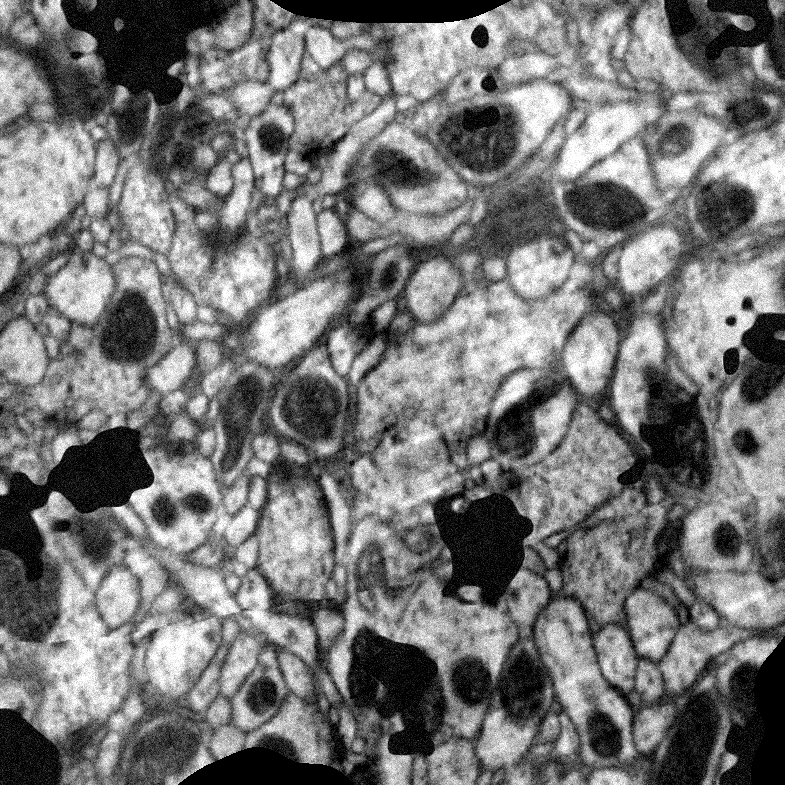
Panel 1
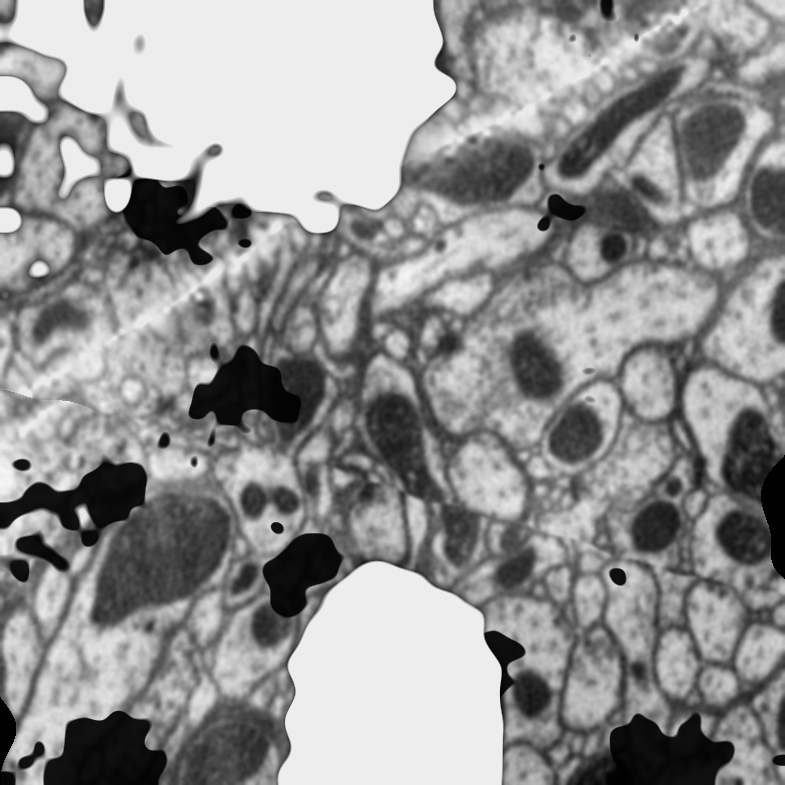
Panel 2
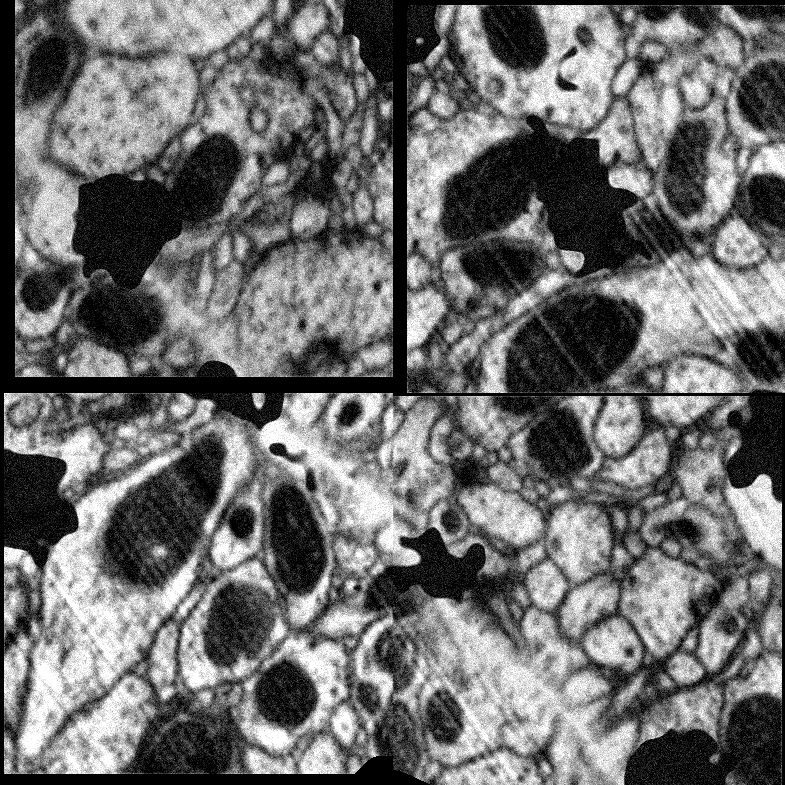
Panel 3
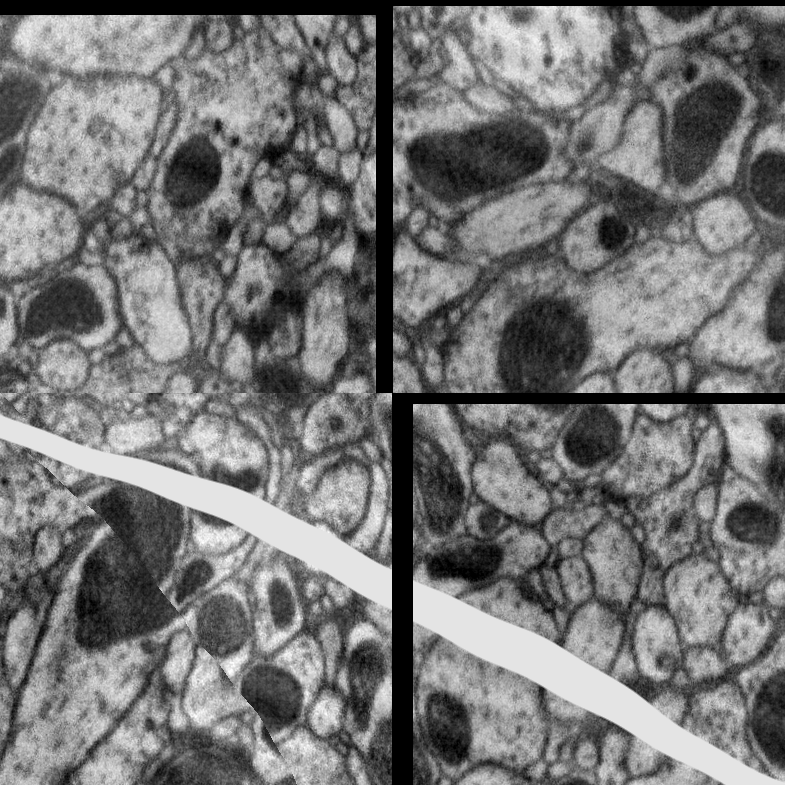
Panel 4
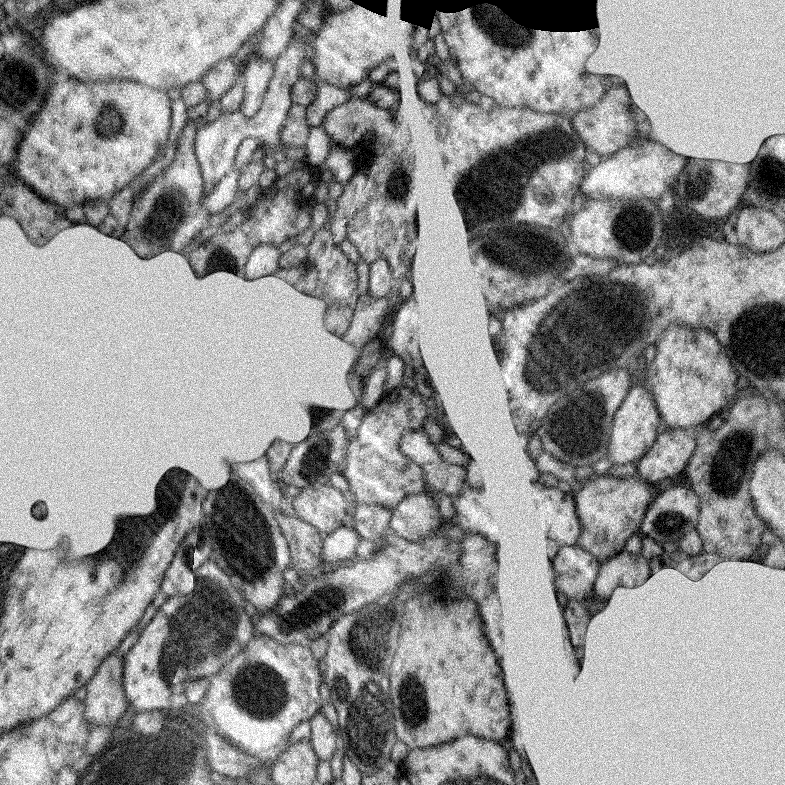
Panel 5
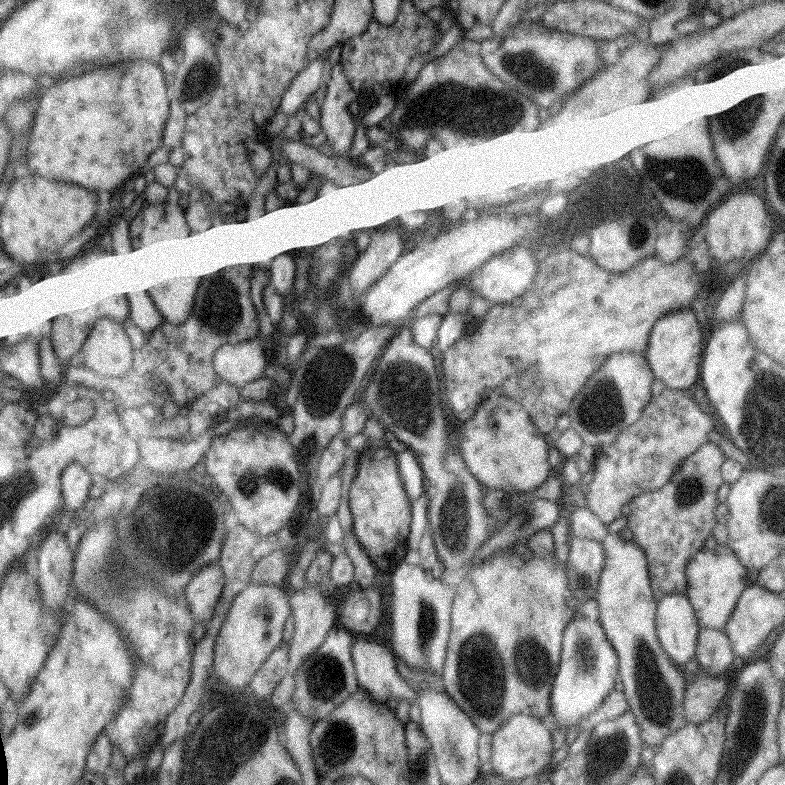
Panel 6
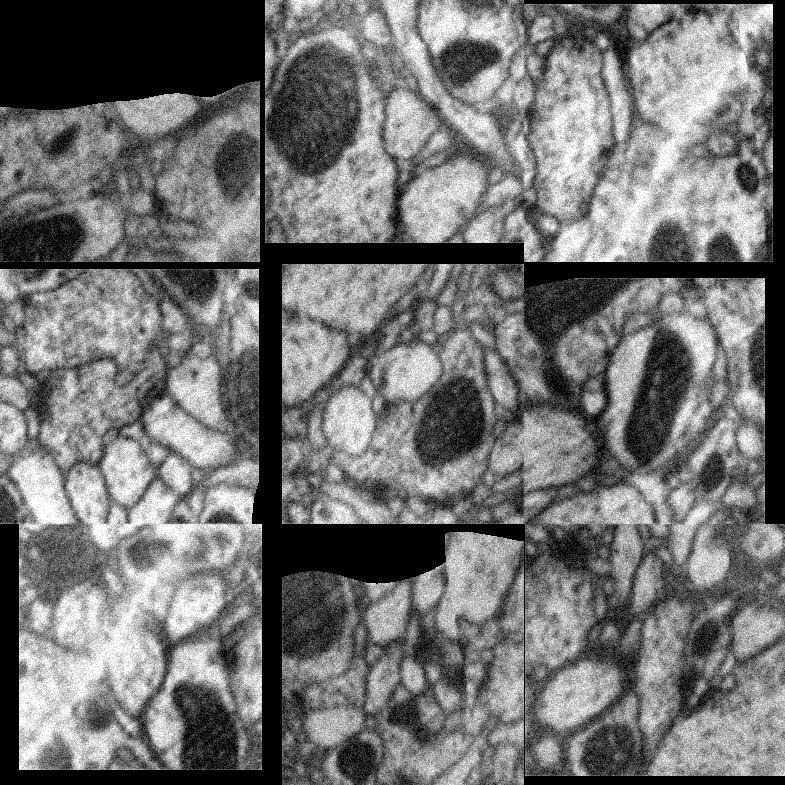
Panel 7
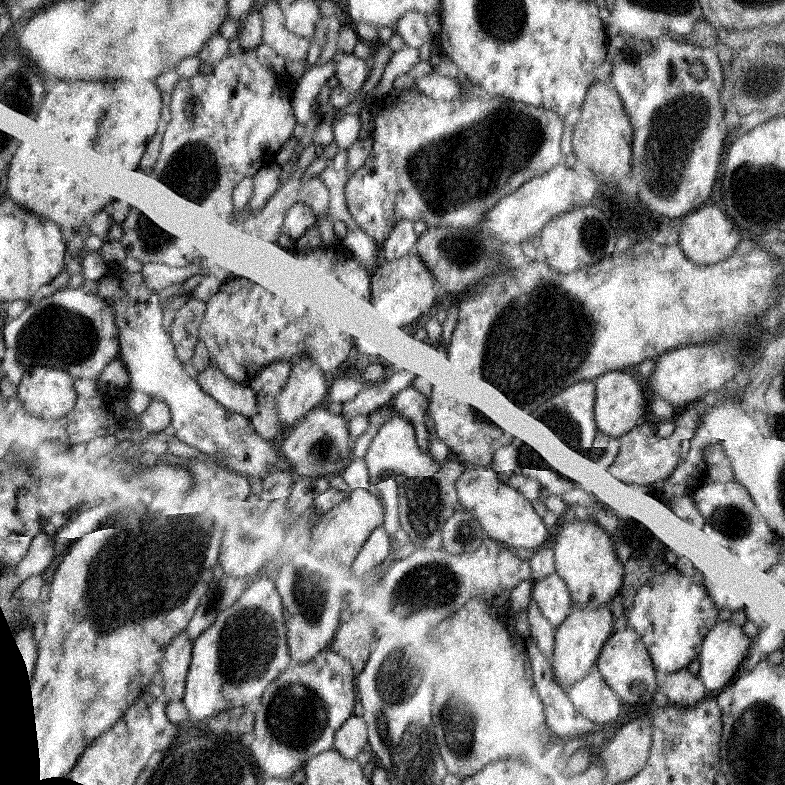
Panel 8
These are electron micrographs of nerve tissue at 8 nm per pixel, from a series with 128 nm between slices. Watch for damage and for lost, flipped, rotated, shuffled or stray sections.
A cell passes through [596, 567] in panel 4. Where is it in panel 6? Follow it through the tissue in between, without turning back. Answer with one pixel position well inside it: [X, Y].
[654, 688]

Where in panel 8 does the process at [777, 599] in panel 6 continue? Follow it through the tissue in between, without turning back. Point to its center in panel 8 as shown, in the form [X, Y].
[724, 651]

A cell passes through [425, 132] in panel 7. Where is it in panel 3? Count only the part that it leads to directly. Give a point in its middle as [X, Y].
[163, 661]

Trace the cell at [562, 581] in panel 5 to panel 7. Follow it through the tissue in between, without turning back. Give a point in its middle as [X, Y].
[6, 426]

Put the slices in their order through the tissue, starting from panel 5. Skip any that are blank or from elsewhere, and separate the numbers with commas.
5, 3, 8, 4, 2, 6, 1, 7

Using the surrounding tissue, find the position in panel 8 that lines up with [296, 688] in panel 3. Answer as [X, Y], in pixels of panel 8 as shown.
[299, 712]

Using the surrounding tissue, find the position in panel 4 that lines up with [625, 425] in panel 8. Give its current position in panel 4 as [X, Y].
[660, 420]

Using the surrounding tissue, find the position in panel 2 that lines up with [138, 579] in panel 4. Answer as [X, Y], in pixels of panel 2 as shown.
[160, 552]

